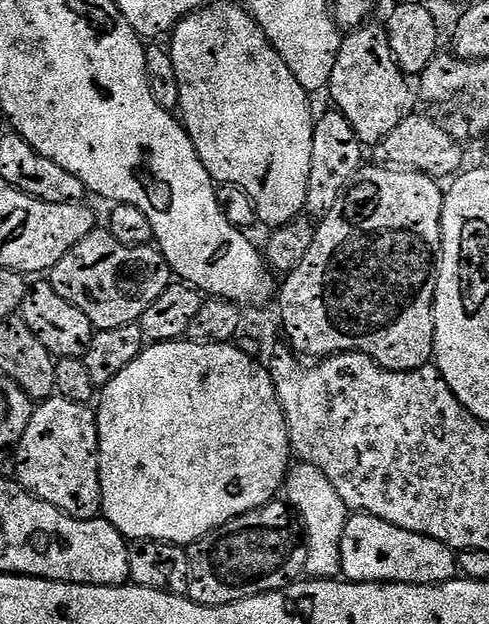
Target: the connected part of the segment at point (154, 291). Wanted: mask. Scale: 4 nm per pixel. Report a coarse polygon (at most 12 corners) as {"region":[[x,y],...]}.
{"region":[[96,230],[49,279],[92,329],[139,323],[173,283],[158,247]]}

